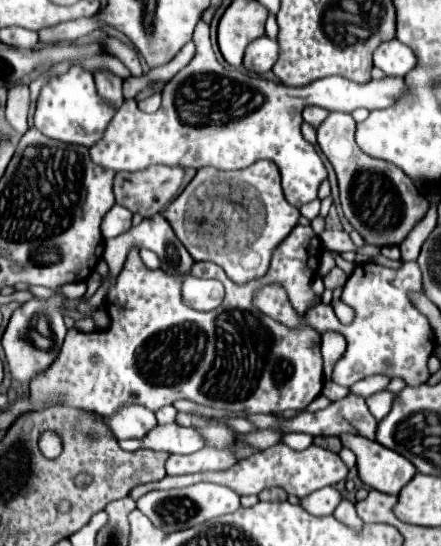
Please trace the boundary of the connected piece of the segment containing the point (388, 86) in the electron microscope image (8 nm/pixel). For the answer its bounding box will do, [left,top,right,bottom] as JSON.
[90,17,408,207]

